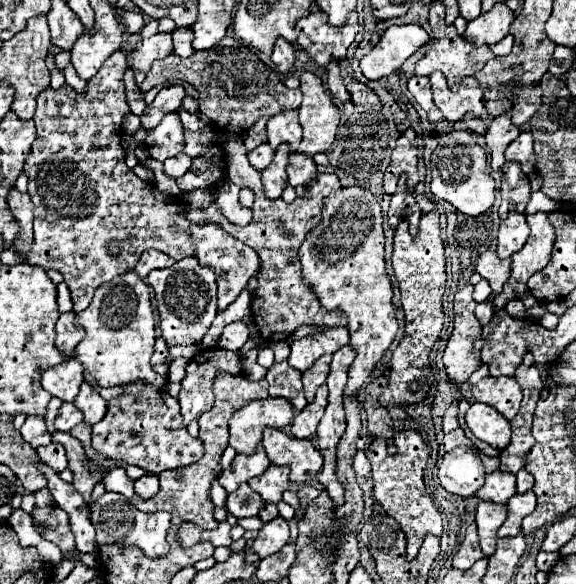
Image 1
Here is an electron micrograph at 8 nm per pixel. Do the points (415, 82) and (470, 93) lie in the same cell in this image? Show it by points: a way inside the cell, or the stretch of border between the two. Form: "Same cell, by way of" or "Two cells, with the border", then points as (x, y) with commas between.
Two cells, with the border (429, 76), (433, 101), (435, 102), (435, 105), (439, 108), (439, 111), (441, 111), (441, 113), (443, 114), (444, 118)

